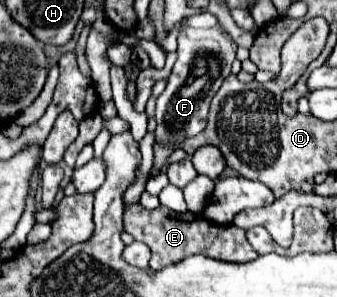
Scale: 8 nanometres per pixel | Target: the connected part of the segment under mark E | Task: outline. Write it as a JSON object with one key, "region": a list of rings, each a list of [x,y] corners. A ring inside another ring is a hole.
{"region":[[[140,204],[128,206],[124,212],[124,230],[128,234],[132,234],[134,240],[150,246],[150,250],[152,250],[150,268],[152,270],[160,270],[168,264],[180,262],[192,254],[204,254],[204,256],[224,260],[224,262],[248,262],[258,256],[252,250],[252,246],[248,244],[242,228],[238,228],[234,224],[232,226],[216,226],[216,224],[210,224],[208,220],[200,218],[200,214],[192,214],[192,212],[180,214],[180,212],[174,212],[166,206],[160,206],[156,210],[146,210]]]}

